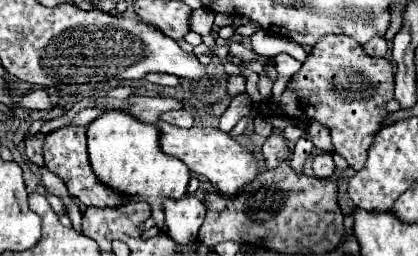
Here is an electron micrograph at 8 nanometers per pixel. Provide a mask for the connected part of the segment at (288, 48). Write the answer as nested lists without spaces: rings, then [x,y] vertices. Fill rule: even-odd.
[[[258,31],[254,41],[256,41],[256,53],[264,55],[264,57],[276,57],[280,53],[288,53],[290,57],[304,61],[308,55],[308,51],[302,45],[288,41],[288,37],[280,37],[280,35],[274,35],[268,31]]]

